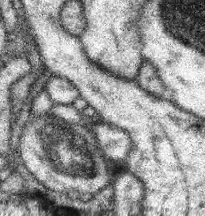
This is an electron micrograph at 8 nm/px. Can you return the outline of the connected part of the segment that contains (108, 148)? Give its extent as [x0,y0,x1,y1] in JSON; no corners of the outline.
[92,123,132,162]

